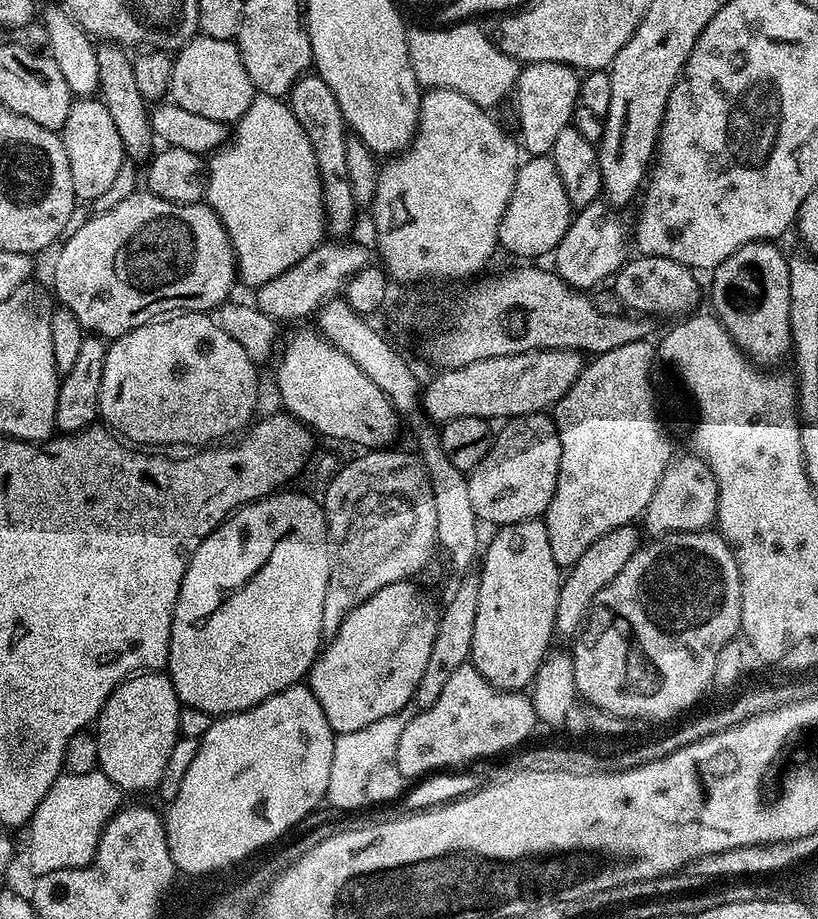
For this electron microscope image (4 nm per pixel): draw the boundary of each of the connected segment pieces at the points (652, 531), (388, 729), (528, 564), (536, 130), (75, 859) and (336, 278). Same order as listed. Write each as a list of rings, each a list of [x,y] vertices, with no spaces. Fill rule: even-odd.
[[[699,455],[696,456],[684,456],[681,458],[673,459],[672,463],[669,464],[668,469],[662,474],[662,478],[658,482],[658,490],[654,490],[654,498],[650,498],[648,503],[648,508],[644,511],[642,517],[643,527],[646,529],[648,527],[649,537],[659,538],[662,536],[668,535],[669,532],[702,532],[708,529],[711,529],[713,525],[716,524],[716,511],[718,510],[718,482],[716,481],[716,475],[712,473],[711,466],[708,465],[708,461],[704,458],[701,458]]]
[[[409,706],[394,714],[386,714],[386,718],[378,718],[378,722],[370,722],[370,726],[362,726],[362,730],[350,730],[350,734],[337,735],[334,742],[334,758],[330,760],[327,803],[332,803],[344,812],[365,807],[368,804],[366,782],[370,779],[370,773],[378,770],[378,766],[395,761],[402,730],[406,730],[406,725],[416,714],[417,709]]]
[[[543,519],[502,524],[493,532],[478,568],[478,610],[470,663],[496,688],[519,692],[531,685],[553,647],[562,569],[554,562]]]
[[[558,62],[525,63],[516,79],[516,120],[520,123],[519,143],[528,156],[547,156],[558,134],[572,123],[572,112],[580,100],[581,77],[577,69]]]
[[[102,771],[90,774],[70,774],[64,772],[50,786],[46,798],[38,802],[32,819],[27,825],[28,864],[36,876],[45,876],[54,870],[84,868],[92,863],[96,856],[96,847],[100,841],[108,820],[122,806],[122,789]]]
[[[340,240],[332,242],[336,244],[324,242],[316,245],[290,270],[283,271],[256,290],[257,307],[278,322],[298,320],[310,312],[319,311],[321,305],[333,299],[358,270],[371,263],[370,254],[364,245],[348,242]]]

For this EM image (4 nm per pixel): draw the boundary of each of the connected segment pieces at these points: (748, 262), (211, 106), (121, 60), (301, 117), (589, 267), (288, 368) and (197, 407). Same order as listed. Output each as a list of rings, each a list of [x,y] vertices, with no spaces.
[[[767,240],[750,242],[711,273],[712,308],[730,338],[753,364],[772,370],[789,359],[792,351],[790,334],[790,270],[788,256]]]
[[[197,34],[175,53],[170,100],[182,106],[182,110],[202,114],[202,118],[235,122],[246,114],[253,95],[250,74],[246,74],[246,66],[233,41]]]
[[[111,42],[96,44],[96,57],[98,58],[99,95],[104,101],[106,110],[110,110],[110,118],[114,126],[118,126],[118,134],[122,134],[124,155],[129,161],[147,161],[153,155],[154,133],[152,131],[152,117],[150,115],[149,101],[142,98],[138,90],[138,82],[134,82],[134,66],[132,56],[121,45]]]
[[[305,74],[294,85],[286,97],[286,103],[291,108],[294,118],[302,126],[308,136],[310,146],[318,162],[318,174],[322,182],[322,198],[324,199],[324,219],[326,228],[333,237],[347,237],[347,232],[356,224],[358,206],[354,202],[354,194],[350,194],[350,182],[346,178],[346,146],[350,139],[350,129],[344,122],[344,115],[338,106],[338,98],[334,98],[334,90],[322,82],[315,74]]]
[[[607,203],[588,204],[573,215],[566,234],[562,234],[562,242],[558,242],[554,253],[557,276],[571,286],[581,290],[592,290],[603,285],[604,279],[615,277],[622,265],[629,259],[630,232],[624,229],[620,221],[621,213],[613,210]]]
[[[300,328],[279,353],[276,364],[276,388],[280,391],[283,411],[295,420],[301,420],[313,433],[361,444],[364,450],[384,450],[396,436],[398,413],[388,396],[370,382],[370,378],[342,350],[338,350],[312,328]]]
[[[181,312],[157,318],[151,324],[143,324],[115,337],[108,344],[106,362],[102,366],[99,419],[113,433],[136,446],[208,446],[223,441],[220,439],[231,432],[247,429],[253,423],[257,415],[256,403],[260,400],[260,380],[256,372],[258,366],[250,354],[246,354],[246,350],[242,350],[242,346],[238,346],[238,342],[234,342],[234,338],[230,338],[230,334],[226,334],[226,330],[222,330],[220,323],[211,315]]]

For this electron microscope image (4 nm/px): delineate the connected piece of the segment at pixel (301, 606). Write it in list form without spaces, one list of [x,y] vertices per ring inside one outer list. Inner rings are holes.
[[[280,490],[237,508],[228,519],[223,520],[209,536],[194,550],[192,561],[188,563],[186,574],[182,578],[182,586],[178,590],[178,598],[174,606],[174,618],[170,630],[170,650],[166,674],[172,680],[176,697],[185,708],[206,710],[214,718],[229,716],[232,712],[241,712],[254,707],[258,702],[270,698],[279,692],[287,692],[291,684],[299,684],[312,670],[312,663],[322,651],[322,606],[326,602],[326,586],[332,569],[332,553],[328,538],[328,523],[324,521],[324,509],[321,501],[312,496],[303,496],[300,492]]]

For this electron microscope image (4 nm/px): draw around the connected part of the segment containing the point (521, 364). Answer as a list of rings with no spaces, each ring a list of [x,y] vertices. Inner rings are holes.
[[[538,348],[535,352],[523,352],[522,354],[503,356],[502,358],[482,358],[478,362],[470,362],[461,368],[449,368],[441,371],[439,374],[436,374],[440,376],[434,377],[429,384],[427,381],[426,387],[422,392],[422,408],[429,421],[432,422],[447,422],[454,418],[470,418],[471,416],[477,416],[478,418],[482,418],[489,422],[497,422],[496,420],[504,422],[513,416],[529,416],[535,412],[544,412],[545,410],[551,409],[555,406],[556,403],[564,397],[566,390],[570,390],[570,386],[574,386],[574,382],[580,376],[580,371],[584,369],[585,363],[585,357],[581,355],[581,353],[570,348]]]

